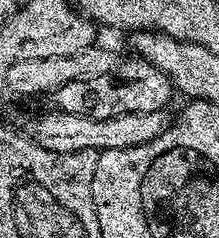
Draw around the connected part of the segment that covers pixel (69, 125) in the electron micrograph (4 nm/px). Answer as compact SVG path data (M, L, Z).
M50 110L40 116L27 116L21 125L21 131L27 139L37 146L45 146L45 150L54 152L76 152L77 150L125 150L131 146L141 146L153 142L164 130L173 123L166 111L146 112L145 114L121 114L117 118L85 118L77 114Z

